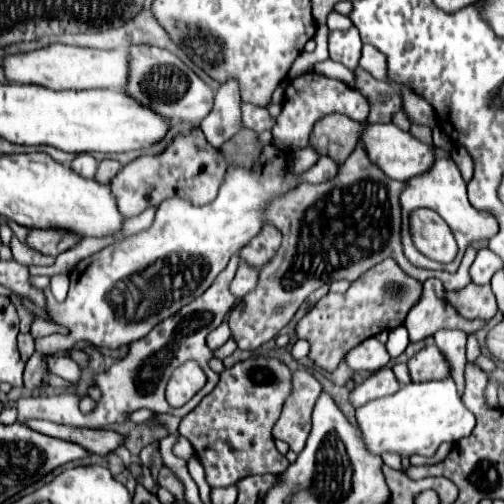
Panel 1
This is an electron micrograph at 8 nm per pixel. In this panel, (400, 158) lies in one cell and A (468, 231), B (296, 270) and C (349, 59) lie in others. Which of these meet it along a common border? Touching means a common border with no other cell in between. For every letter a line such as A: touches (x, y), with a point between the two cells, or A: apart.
A: touches (423, 172)
B: touches (379, 166)
C: apart

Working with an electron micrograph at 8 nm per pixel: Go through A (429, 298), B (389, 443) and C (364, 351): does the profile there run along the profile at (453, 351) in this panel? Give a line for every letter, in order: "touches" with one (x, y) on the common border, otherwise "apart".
A: touches (450, 328)
B: touches (456, 384)
C: apart

